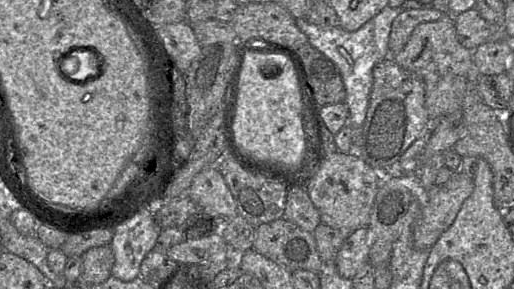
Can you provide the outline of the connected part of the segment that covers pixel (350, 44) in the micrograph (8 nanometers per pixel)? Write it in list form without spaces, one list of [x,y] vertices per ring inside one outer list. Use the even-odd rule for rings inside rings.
[[[297,18],[296,25],[306,35],[308,43],[337,66],[346,91],[344,103],[349,111],[348,124],[351,127],[362,127],[370,100],[372,70],[375,64],[383,59],[375,46],[373,20],[367,21],[355,31],[346,31],[341,26],[314,24],[307,18]]]

